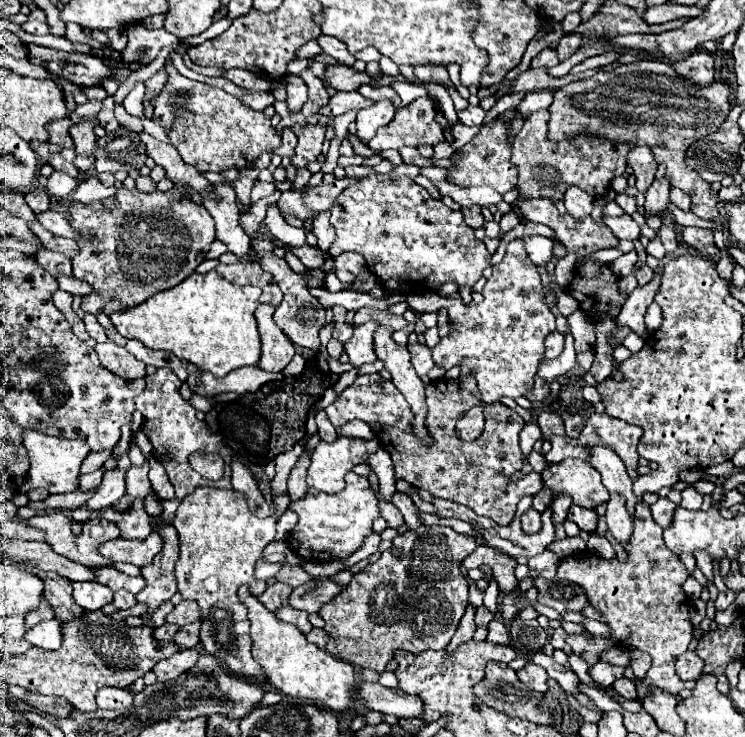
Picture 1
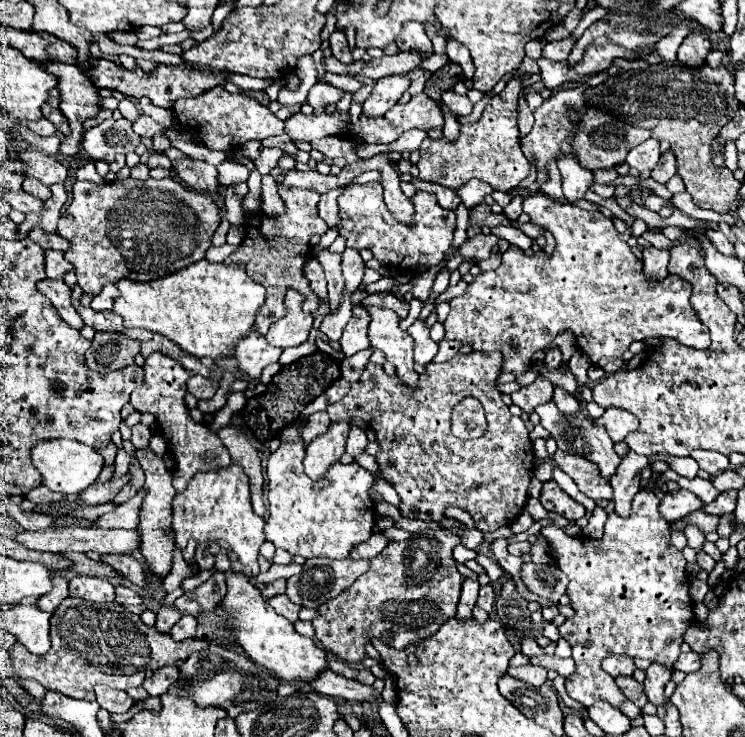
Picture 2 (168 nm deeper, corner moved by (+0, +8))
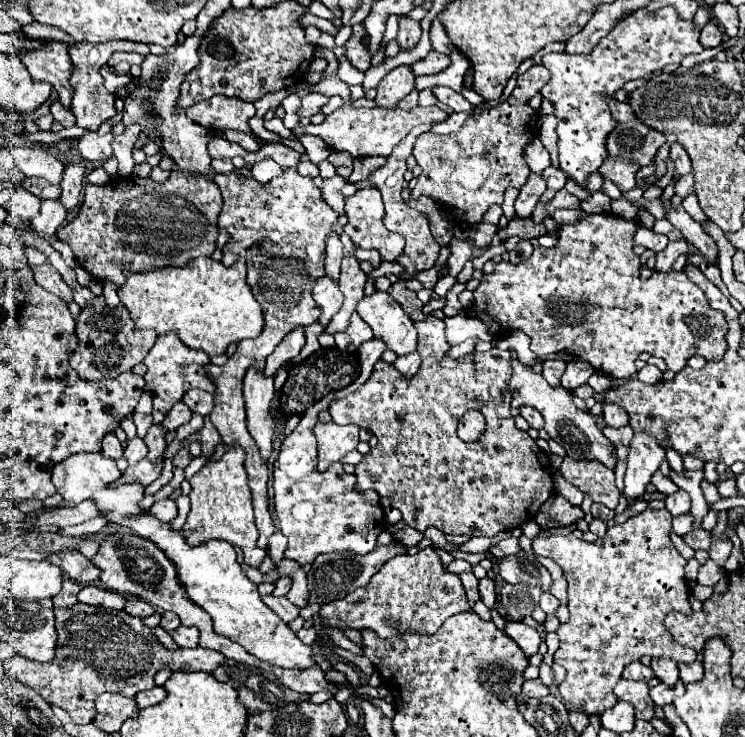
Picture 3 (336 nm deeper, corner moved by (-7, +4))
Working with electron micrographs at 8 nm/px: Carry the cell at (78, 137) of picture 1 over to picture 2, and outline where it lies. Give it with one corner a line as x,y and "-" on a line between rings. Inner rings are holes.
44,64
46,70
58,76
60,88
60,110
68,118
72,134
66,142
60,144
60,152
64,156
76,158
82,144
84,134
84,120
94,118
100,112
100,96
98,88
82,74
80,68
74,64

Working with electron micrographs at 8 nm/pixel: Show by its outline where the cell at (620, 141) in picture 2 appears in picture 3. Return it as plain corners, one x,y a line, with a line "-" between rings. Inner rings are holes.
609,100
609,104
617,120
617,126
611,132
611,138
607,138
609,156
631,158
647,166
655,158
655,152
665,144
665,136
645,126
641,120
637,120
629,104
623,104
617,100

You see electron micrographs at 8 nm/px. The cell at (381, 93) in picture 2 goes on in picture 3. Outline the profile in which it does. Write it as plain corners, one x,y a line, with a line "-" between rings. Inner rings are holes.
399,66
391,70
377,86
375,102
383,108
395,108
397,102
413,90
413,72
411,66

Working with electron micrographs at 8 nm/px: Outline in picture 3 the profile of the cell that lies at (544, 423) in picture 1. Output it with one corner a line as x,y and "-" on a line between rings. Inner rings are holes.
511,350
511,366
513,366
513,372
511,372
511,378
507,380
507,386
513,396
513,402
511,402
513,408
531,406
537,412
541,412
541,416
545,418
545,432
567,450
567,456
579,458
579,460
597,460
607,468
615,468
617,458
611,454
613,444
603,436
595,418
573,404
571,394
563,386
549,386
541,374
537,374
533,368
527,368
519,362
515,350

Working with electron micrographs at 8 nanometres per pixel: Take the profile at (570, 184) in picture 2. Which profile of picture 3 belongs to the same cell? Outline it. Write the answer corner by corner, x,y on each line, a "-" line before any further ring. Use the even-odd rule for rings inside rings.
639,8
635,14
621,20
613,32
595,46
595,52
587,56
543,56
543,66
551,72
551,80
543,86
541,94
553,104
553,116
559,120
559,164
579,186
585,186
589,174
597,172
607,158
605,140
615,128
607,98
613,98
613,94
629,80
645,78
667,64
679,64
689,54
703,52
699,32
701,28
697,28
693,20
681,20
673,8
661,8
657,12

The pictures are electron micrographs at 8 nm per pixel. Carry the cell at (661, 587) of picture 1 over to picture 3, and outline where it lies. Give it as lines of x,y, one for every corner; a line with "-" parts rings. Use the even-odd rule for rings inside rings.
665,508
645,510
639,516
627,520
625,524
611,526
607,534
603,538
597,538
595,542
579,540
573,534
543,536
539,532
533,538
533,552
555,560
567,578
571,618
569,622
557,628
561,646
553,654
553,660
561,664
567,672
565,680
559,684
561,698
585,714
603,714
605,708
611,708
617,704
617,698
611,690
621,678
625,666
635,660
641,660
643,656
651,656
651,658
667,656
677,662
693,662
697,658
697,650
679,646
663,624
665,616
673,610
679,610
683,614
691,612
691,606
687,600
689,586
683,576
683,568
687,560
677,552
677,548
669,538
671,518
673,516

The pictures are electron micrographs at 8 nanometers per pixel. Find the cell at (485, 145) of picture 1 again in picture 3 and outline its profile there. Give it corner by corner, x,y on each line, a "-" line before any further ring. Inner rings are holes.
535,64
517,76
517,86
505,102
467,118
461,132
447,136
427,132
419,136
413,156
423,172
411,192
413,198
429,196
437,204
453,210
459,222
483,222
483,214
489,206
501,206
503,192
509,186
521,188
531,172
523,152
535,136
539,114
529,106
529,100
539,94
547,82
549,70
543,64

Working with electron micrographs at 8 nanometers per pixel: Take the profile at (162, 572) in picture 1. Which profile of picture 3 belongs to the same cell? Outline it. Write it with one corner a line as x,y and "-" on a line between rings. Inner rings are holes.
153,424
143,440
145,440
147,448
149,448
149,458
151,460
161,460
163,454
165,454
165,448
167,448
163,426
161,424

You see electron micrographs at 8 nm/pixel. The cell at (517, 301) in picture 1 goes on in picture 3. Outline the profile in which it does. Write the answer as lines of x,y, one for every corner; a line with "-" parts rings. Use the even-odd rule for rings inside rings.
591,214
583,220
577,220
575,224
569,224
569,226
561,226
559,228
559,234
557,234
557,246
553,248
539,248
539,250
533,250
531,258
529,260
523,260
519,264
511,264
511,262
497,262
495,264
495,270
493,274
483,274
481,278
481,284
479,288
473,292
475,294
475,300
473,300
473,314
483,320
491,332
491,336
499,338
503,332
507,330
523,330
529,338
531,338
531,350
539,356
539,358
547,358
547,354
555,354
555,352
567,352
571,356
577,356
581,360
587,360
595,370
599,372
605,372
605,374
611,374
615,378
629,378
637,372
635,368
635,360
639,358
641,352
649,352
651,356
657,356
657,358
663,358
669,366
671,372
681,372
685,366
687,366
687,360
691,356
703,356
707,362
713,362
713,360
721,360
727,352
727,340
725,340
725,334
727,334
727,320
723,316
723,312
719,310
713,310
705,298
705,294
701,292
699,286
695,286
685,272
653,272
649,280
641,280
639,278
640,259
633,253
633,234
637,230
637,222
635,220
623,220
615,214

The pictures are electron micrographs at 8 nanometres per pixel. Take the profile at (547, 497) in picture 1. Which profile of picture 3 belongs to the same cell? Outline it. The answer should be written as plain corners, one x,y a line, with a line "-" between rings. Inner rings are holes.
555,494
555,496
551,496
551,500
547,500
547,504
543,504
539,508
539,512
535,514
533,520
541,526
541,530
547,530
547,528
571,526
581,518
583,518
581,508
571,506
561,494

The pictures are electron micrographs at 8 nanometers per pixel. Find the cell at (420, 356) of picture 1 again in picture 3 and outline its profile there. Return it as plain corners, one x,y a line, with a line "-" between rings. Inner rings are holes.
427,316
423,322
415,322
415,328
419,332
417,352
421,354
421,358
443,358
449,350
449,342
445,338
445,322
435,316

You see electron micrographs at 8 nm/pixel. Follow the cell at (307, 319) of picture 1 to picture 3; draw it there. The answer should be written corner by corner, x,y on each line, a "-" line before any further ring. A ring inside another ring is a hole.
295,328
295,332
289,332
289,334
283,338
283,342
275,348
275,352
267,358
267,368
265,368
267,376
275,376
275,372
277,372
283,364
287,364
289,360
293,360
293,358
301,352
303,344
305,344
303,328

